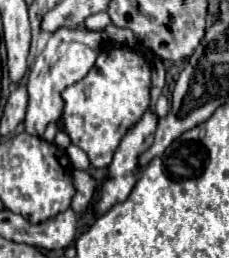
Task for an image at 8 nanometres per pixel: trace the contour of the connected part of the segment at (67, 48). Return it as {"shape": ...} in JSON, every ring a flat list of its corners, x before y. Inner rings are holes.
{"shape":[[78,26,76,30,60,28,50,36,46,48,38,54,28,74,28,110,24,118,24,130,30,136,42,136,46,126,62,116,64,110,64,100,60,96,62,90,68,88,70,84,76,84,90,72,96,54,100,54,100,50,106,44,108,44,108,36,104,32,88,32,82,26]]}

